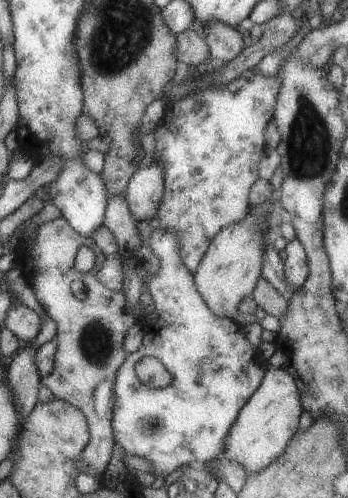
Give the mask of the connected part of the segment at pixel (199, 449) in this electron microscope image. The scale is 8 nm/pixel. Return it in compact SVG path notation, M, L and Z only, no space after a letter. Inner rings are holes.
M156 229L150 235L151 247L159 256L161 267L157 273L148 275L146 281L159 318L156 326L152 326L152 330L143 336L140 348L129 353L117 370L112 417L115 442L126 453L147 460L151 464L151 472L156 477L163 475L164 478L196 460L207 463L220 456L230 427L259 384L262 384L266 372L258 350L246 339L244 326L236 320L216 316L198 292L194 275L184 264L179 250L180 242L174 233L170 229ZM144 357L158 358L172 375L172 383L157 389L142 384L136 374L135 363Z

